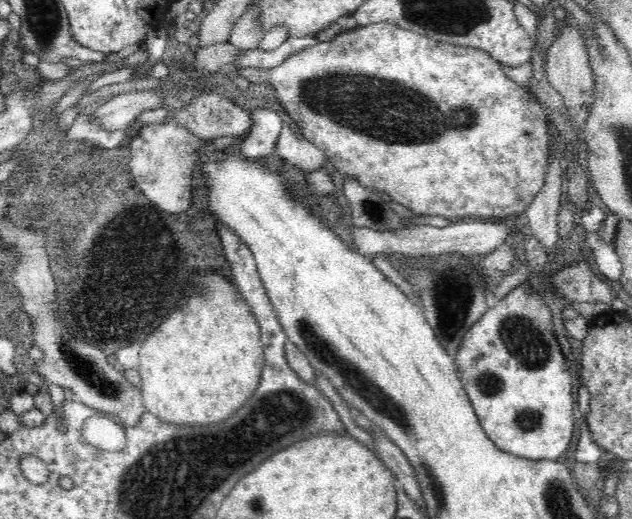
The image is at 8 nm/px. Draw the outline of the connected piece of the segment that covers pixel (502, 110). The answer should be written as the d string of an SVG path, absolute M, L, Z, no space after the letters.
M382 21L372 25L357 25L350 30L342 31L331 41L316 43L284 59L282 65L274 68L240 68L235 73L254 83L264 83L275 91L285 111L297 122L302 135L327 156L328 164L342 175L354 176L360 184L370 191L386 191L389 200L396 201L416 213L416 215L440 215L457 222L475 219L476 217L499 217L520 214L532 203L536 193L544 185L546 165L548 165L548 121L549 115L541 107L532 92L508 78L500 64L482 49L442 43L425 35L402 29L393 23Z

